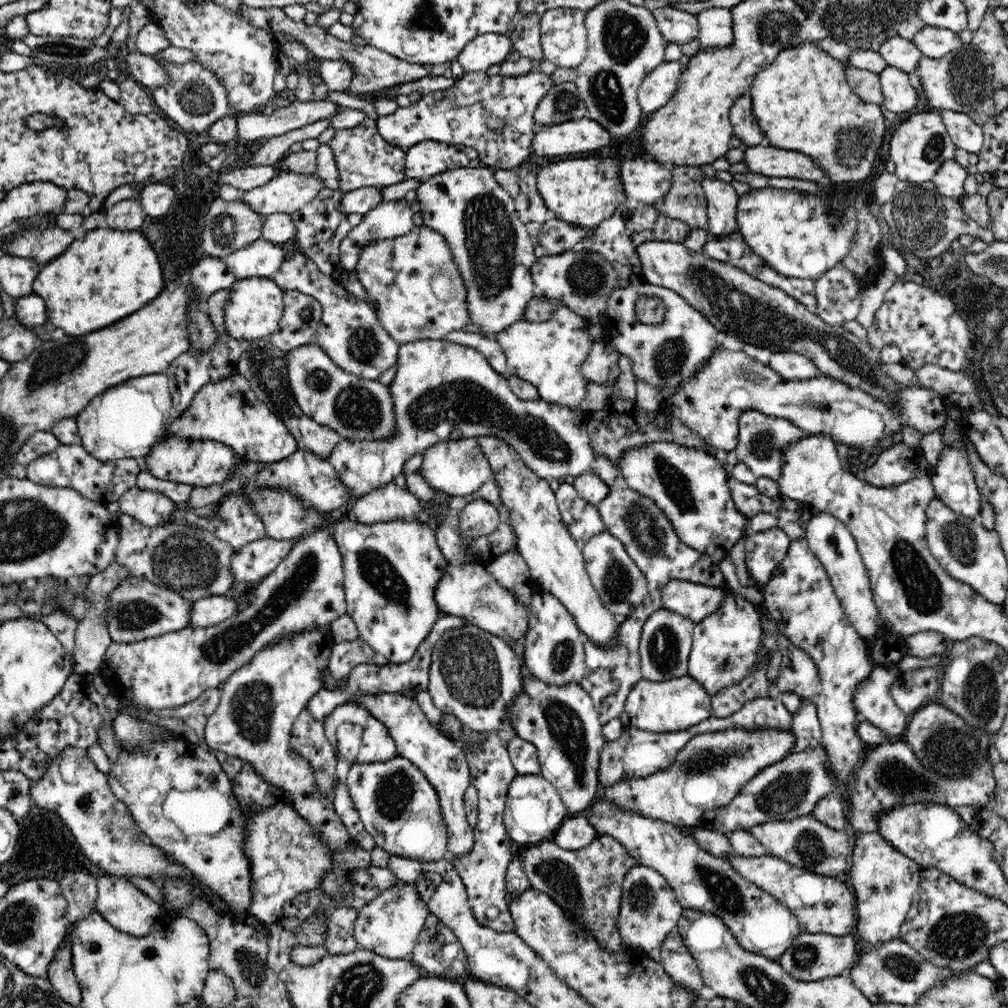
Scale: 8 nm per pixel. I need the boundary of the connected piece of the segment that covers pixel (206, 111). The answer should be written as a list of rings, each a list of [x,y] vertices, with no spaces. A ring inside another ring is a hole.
[[[194,61],[183,65],[166,63],[163,66],[170,73],[170,84],[158,88],[152,93],[152,99],[157,111],[179,130],[200,133],[206,131],[210,124],[216,120],[232,114],[233,110],[228,104],[226,88],[220,85],[210,69],[202,67]]]

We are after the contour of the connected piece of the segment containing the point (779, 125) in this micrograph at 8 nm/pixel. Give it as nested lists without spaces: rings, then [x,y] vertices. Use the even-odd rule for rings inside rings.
[[[804,42],[798,44],[798,46],[792,48],[782,48],[780,52],[775,56],[772,64],[763,68],[758,75],[754,77],[752,86],[749,88],[747,94],[750,95],[750,100],[753,106],[753,113],[758,123],[758,126],[766,134],[766,138],[770,144],[774,147],[782,148],[784,150],[791,150],[796,152],[802,152],[802,154],[808,154],[810,158],[814,158],[814,162],[821,166],[825,173],[826,178],[832,182],[858,182],[858,180],[864,180],[870,176],[872,172],[872,166],[874,166],[874,160],[878,156],[878,150],[882,146],[882,140],[884,140],[884,116],[880,111],[880,107],[876,104],[866,103],[860,96],[854,93],[854,90],[848,84],[848,79],[846,79],[846,70],[848,70],[849,64],[842,62],[833,56],[830,56],[827,52],[824,52],[818,45],[817,42]]]

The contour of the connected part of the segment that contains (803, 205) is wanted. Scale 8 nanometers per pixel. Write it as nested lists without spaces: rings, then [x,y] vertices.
[[[754,188],[750,189],[747,193],[739,196],[739,202],[737,204],[737,228],[742,233],[743,239],[746,244],[750,246],[758,256],[761,256],[768,265],[770,265],[776,272],[781,275],[786,275],[790,277],[800,277],[802,279],[812,279],[815,281],[818,277],[822,276],[825,272],[828,272],[831,268],[836,265],[840,265],[844,258],[850,250],[851,244],[854,244],[857,240],[857,228],[860,224],[860,219],[858,219],[858,214],[856,208],[848,206],[842,202],[842,198],[826,198],[824,196],[818,196],[817,194],[802,194],[800,190],[788,190],[787,188]]]

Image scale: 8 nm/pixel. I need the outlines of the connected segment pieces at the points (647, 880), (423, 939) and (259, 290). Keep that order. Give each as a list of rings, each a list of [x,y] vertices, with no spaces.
[[[637,863],[624,874],[618,927],[626,947],[646,952],[650,959],[660,963],[662,944],[677,927],[682,913],[676,894],[660,873]]]
[[[428,916],[418,943],[413,948],[410,961],[422,971],[424,976],[444,979],[452,968],[452,962],[443,959],[442,947],[445,944],[459,944],[457,937],[440,925],[434,916]]]
[[[246,277],[234,281],[229,288],[230,298],[224,310],[226,333],[238,341],[244,339],[252,342],[268,338],[269,334],[278,328],[280,318],[282,318],[284,291],[274,282],[273,278]]]

